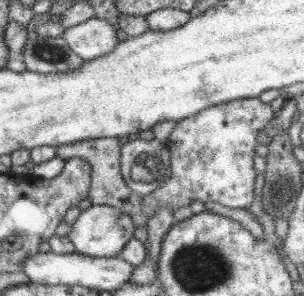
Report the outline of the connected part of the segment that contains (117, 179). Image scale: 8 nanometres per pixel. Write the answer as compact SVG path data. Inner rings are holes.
M87 138L80 142L73 142L56 146L56 156L61 159L69 159L70 157L79 157L84 159L91 168L90 186L88 191L88 200L95 205L110 205L120 209L123 213L137 213L137 208L133 207L127 199L132 195L132 191L125 185L124 177L120 174L119 163L120 143L117 138Z

